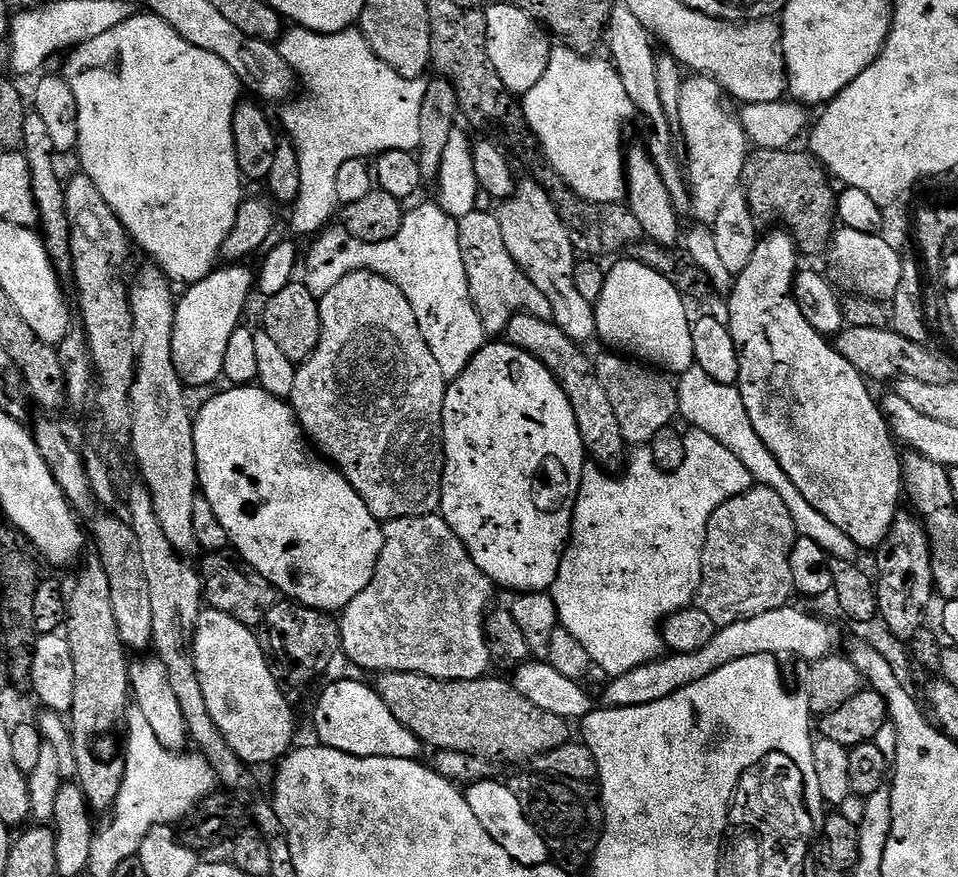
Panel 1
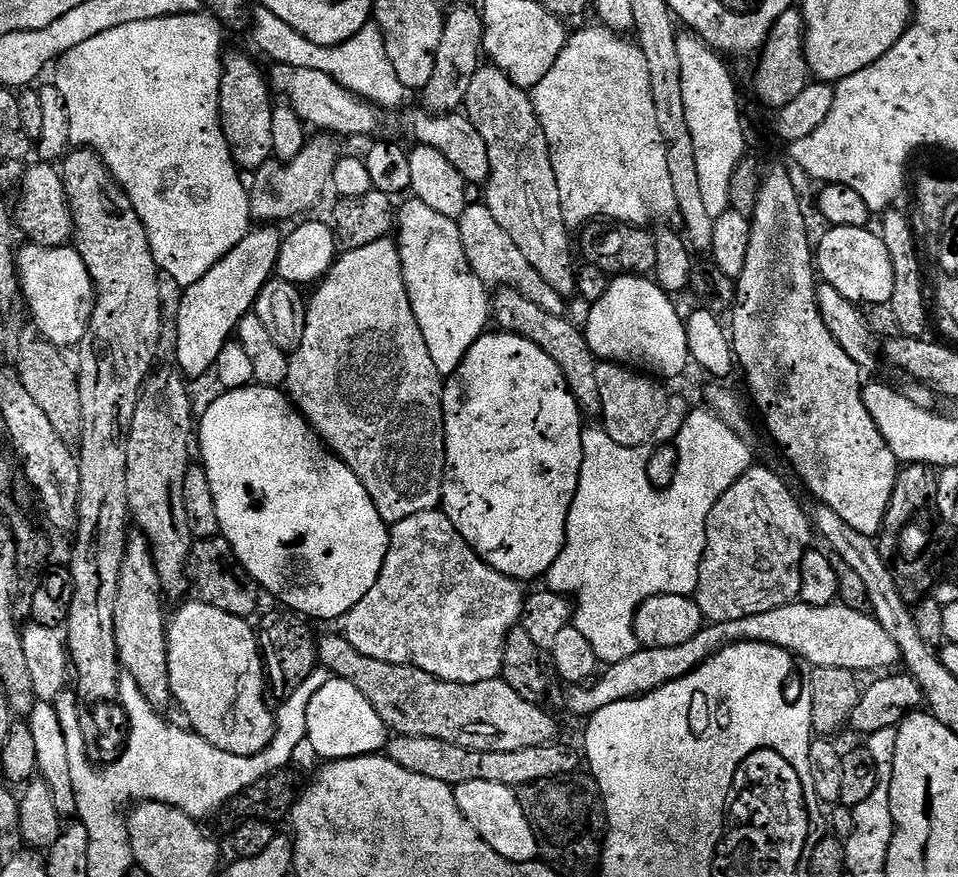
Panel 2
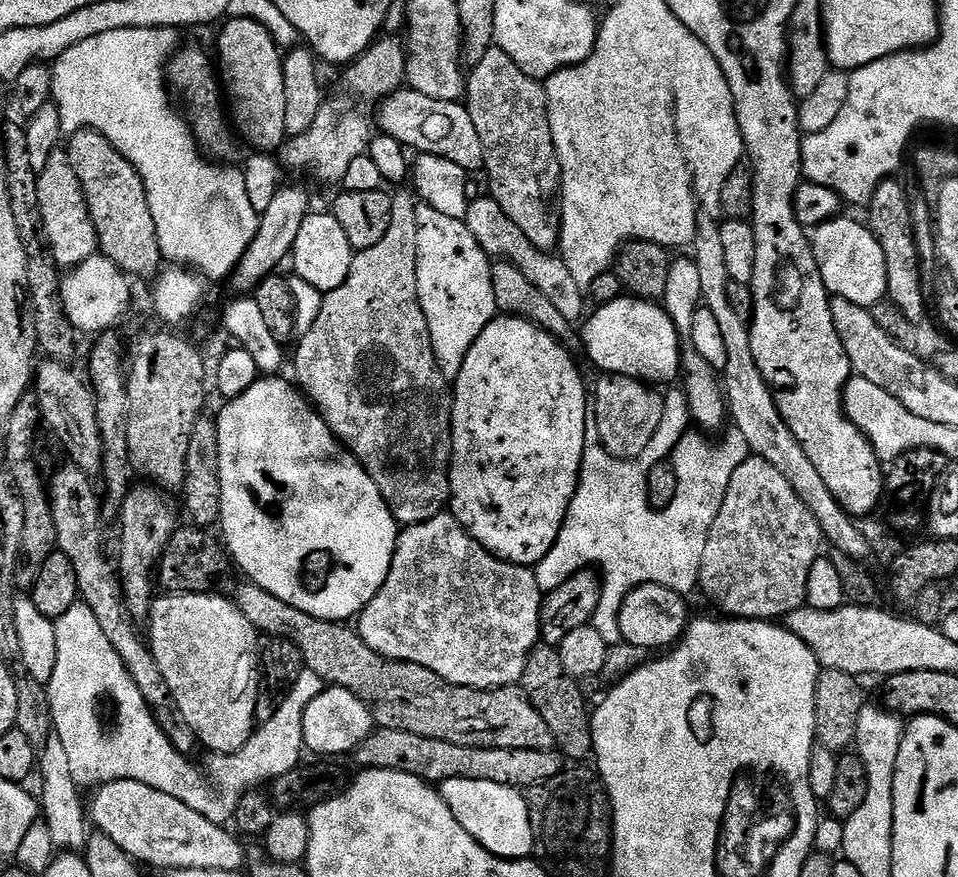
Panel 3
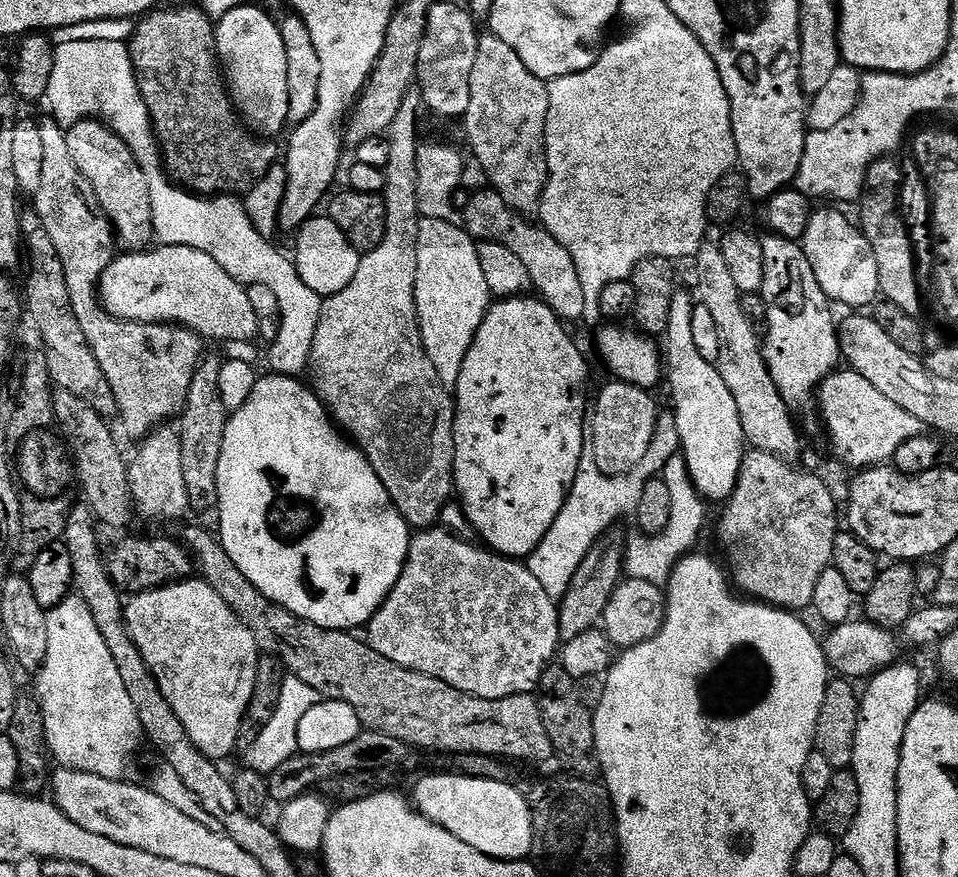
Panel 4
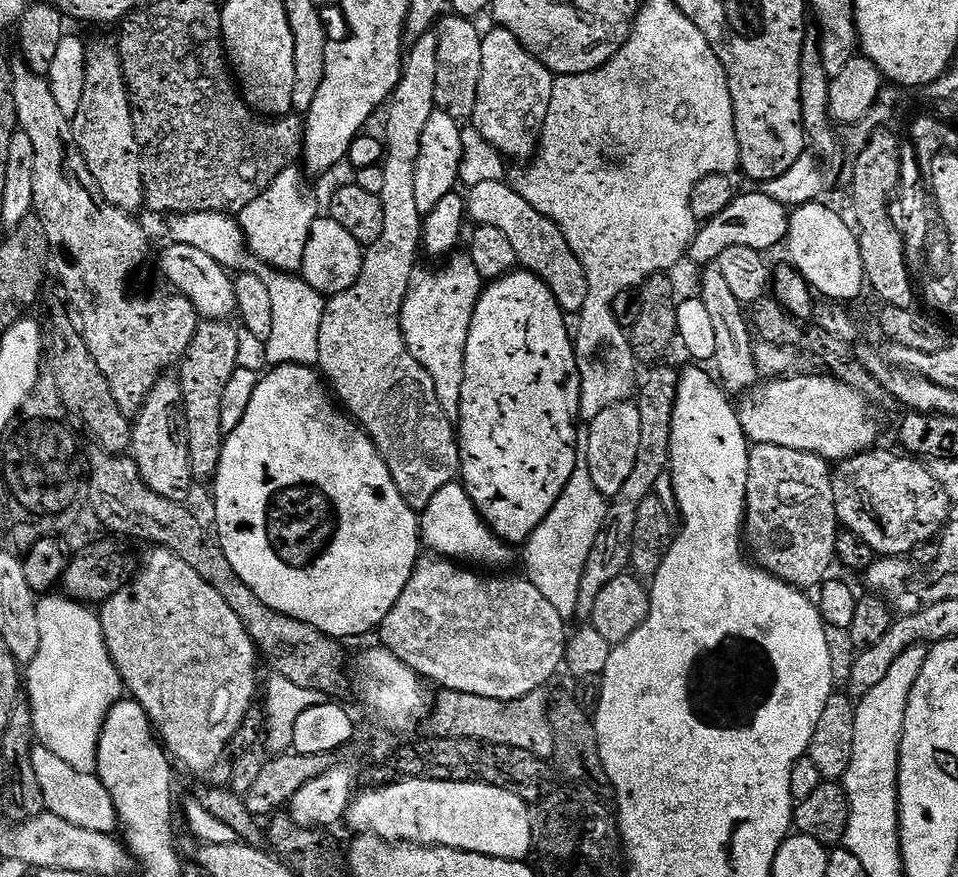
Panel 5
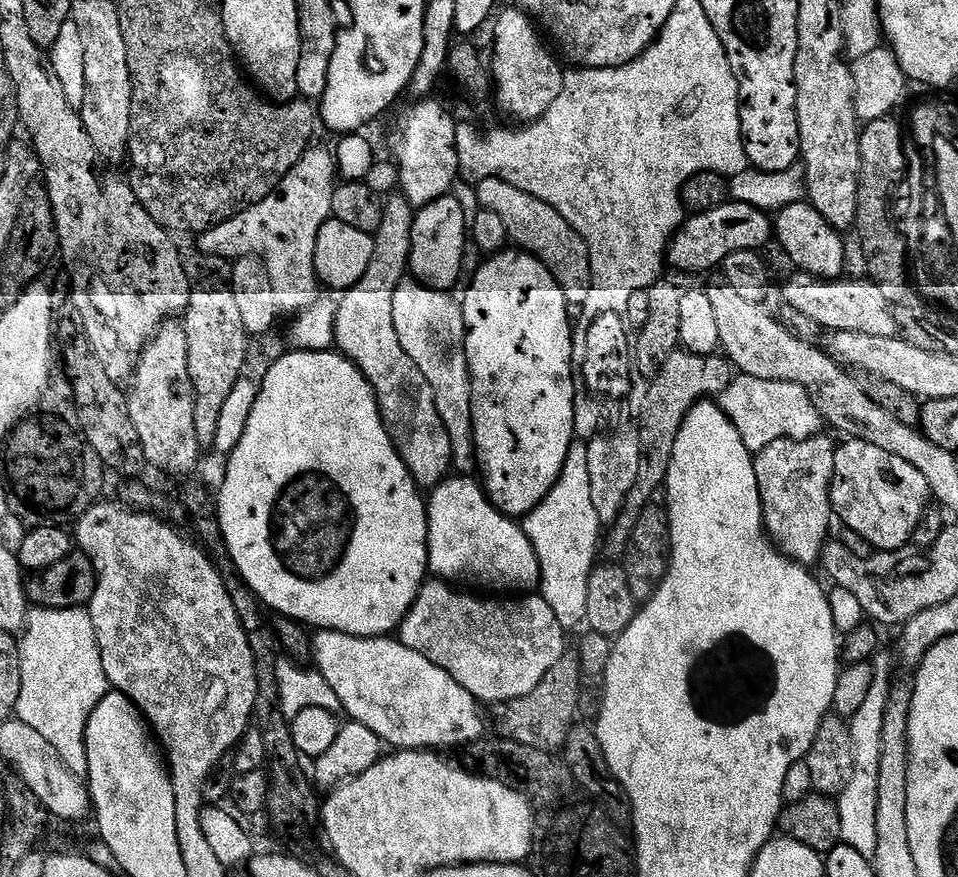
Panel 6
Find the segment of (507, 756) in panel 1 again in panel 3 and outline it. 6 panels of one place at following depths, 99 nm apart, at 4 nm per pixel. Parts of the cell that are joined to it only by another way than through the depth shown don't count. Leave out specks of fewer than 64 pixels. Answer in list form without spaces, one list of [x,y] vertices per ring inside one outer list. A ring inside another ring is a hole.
[[[251,582],[243,583],[235,585],[234,603],[238,610],[242,610],[242,614],[246,614],[246,618],[250,618],[256,631],[265,637],[279,638],[295,646],[307,671],[318,674],[318,678],[322,678],[325,685],[350,690],[350,694],[354,694],[368,707],[373,721],[379,727],[406,730],[406,734],[422,734],[422,738],[438,738],[438,742],[454,742],[454,746],[514,750],[546,750],[553,747],[554,734],[550,734],[550,726],[542,722],[542,714],[534,710],[534,706],[519,687],[467,688],[451,684],[438,678],[434,670],[426,670],[426,666],[388,660],[382,654],[370,650],[370,646],[362,642],[359,631],[347,623],[319,620],[302,610],[294,610],[294,606],[282,602],[282,598],[274,598],[274,594],[262,590],[262,586]]]

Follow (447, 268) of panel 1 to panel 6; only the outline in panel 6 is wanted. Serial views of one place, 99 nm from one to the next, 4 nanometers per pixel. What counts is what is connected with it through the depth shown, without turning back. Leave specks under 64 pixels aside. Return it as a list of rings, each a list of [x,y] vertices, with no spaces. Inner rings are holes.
[[[413,278],[401,280],[394,290],[394,330],[398,330],[398,342],[402,342],[402,350],[414,358],[414,366],[418,366],[426,382],[430,382],[430,390],[438,406],[438,418],[442,418],[442,426],[446,426],[446,434],[450,436],[452,468],[460,474],[472,474],[478,468],[476,443],[472,441],[472,383],[464,349],[464,314],[457,297],[455,300],[452,296],[447,291],[425,288]]]

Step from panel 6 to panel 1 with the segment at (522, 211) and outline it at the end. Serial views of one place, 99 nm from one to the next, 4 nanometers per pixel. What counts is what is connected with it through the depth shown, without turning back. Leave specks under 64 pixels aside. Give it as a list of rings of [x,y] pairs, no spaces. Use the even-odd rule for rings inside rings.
[[[472,211],[458,222],[460,226],[460,245],[462,246],[462,262],[466,262],[466,278],[470,282],[470,298],[474,302],[474,310],[478,310],[478,318],[482,318],[482,326],[489,337],[496,338],[507,333],[510,318],[520,312],[534,318],[551,320],[552,307],[546,294],[522,274],[518,262],[510,258],[510,250],[506,250],[506,242],[502,238],[502,226],[492,212],[478,213]]]

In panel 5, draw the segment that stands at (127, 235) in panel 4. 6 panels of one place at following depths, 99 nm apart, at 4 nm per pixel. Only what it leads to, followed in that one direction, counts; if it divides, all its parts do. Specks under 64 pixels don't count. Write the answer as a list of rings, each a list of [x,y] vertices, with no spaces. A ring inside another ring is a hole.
[[[96,44],[87,49],[87,54],[82,102],[70,118],[74,142],[86,158],[86,166],[90,166],[105,198],[119,208],[135,213],[136,208],[145,207],[144,161],[140,139],[134,130],[132,104],[128,101],[120,53],[113,45],[111,48],[108,44]]]

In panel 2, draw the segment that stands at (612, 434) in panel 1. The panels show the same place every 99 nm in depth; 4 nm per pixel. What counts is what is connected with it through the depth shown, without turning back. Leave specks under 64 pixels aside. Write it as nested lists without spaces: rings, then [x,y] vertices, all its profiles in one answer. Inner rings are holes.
[[[505,288],[497,296],[500,297],[497,300],[495,297],[490,304],[495,327],[501,332],[526,338],[534,342],[534,346],[542,346],[542,350],[546,350],[546,354],[550,354],[550,358],[558,362],[570,390],[576,395],[581,413],[585,417],[599,417],[602,410],[602,394],[598,394],[598,374],[596,373],[598,361],[596,355],[590,350],[588,339],[585,338],[583,331],[579,327],[575,328],[564,316],[546,314],[546,310],[538,306],[538,302],[530,302],[530,298],[526,298],[526,294],[518,290]]]

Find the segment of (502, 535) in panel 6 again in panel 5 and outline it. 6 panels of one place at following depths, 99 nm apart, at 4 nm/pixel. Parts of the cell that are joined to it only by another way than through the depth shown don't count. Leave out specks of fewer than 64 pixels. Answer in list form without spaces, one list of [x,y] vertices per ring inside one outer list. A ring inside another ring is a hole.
[[[453,482],[442,486],[442,490],[434,494],[430,506],[419,513],[419,518],[420,539],[429,553],[442,556],[445,560],[457,561],[464,566],[479,566],[484,570],[503,569],[500,567],[512,560],[513,549],[488,529],[488,523],[480,517],[463,483]]]

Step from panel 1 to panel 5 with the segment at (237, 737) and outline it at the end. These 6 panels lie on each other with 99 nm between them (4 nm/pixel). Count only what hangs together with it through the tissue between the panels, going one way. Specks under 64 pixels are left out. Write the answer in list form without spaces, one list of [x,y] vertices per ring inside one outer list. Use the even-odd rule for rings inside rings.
[[[156,546],[151,551],[153,552],[148,556],[148,565],[145,568],[143,565],[136,575],[125,583],[123,588],[119,588],[113,596],[109,596],[103,604],[99,605],[98,615],[102,634],[110,658],[118,670],[118,674],[124,679],[125,689],[130,693],[131,699],[137,700],[146,710],[146,714],[158,729],[159,739],[165,749],[175,757],[178,764],[178,759],[180,759],[182,767],[189,768],[192,772],[208,772],[216,763],[219,765],[223,761],[224,754],[228,750],[228,743],[234,738],[238,726],[242,726],[246,714],[254,707],[255,700],[252,699],[256,696],[258,649],[253,644],[250,634],[242,626],[238,614],[234,614],[234,610],[230,610],[230,606],[226,606],[226,598],[222,598],[222,594],[218,594],[218,590],[214,590],[214,586],[210,586],[210,582],[206,582],[206,578],[202,578],[202,574],[198,574],[198,570],[194,570],[194,566],[186,566],[186,562],[182,562],[182,558],[178,558],[178,554],[174,554],[168,548]]]

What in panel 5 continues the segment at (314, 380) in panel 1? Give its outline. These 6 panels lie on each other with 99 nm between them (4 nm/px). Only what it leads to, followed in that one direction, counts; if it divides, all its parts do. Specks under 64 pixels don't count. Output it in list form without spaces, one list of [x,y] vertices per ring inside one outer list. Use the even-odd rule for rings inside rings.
[[[430,30],[419,36],[407,49],[400,69],[400,81],[386,108],[388,121],[385,122],[384,134],[382,133],[382,167],[386,174],[386,186],[382,186],[382,194],[379,196],[382,210],[386,214],[386,223],[382,225],[382,238],[367,245],[362,274],[358,274],[358,283],[325,303],[322,330],[318,330],[318,368],[323,379],[330,385],[335,399],[343,405],[347,415],[351,416],[374,442],[402,498],[406,498],[406,502],[417,514],[423,512],[426,506],[430,506],[434,494],[438,494],[442,486],[453,483],[460,475],[460,441],[453,417],[448,416],[446,410],[442,410],[438,390],[434,390],[434,378],[430,378],[430,374],[426,374],[418,358],[410,354],[402,323],[408,283],[418,270],[416,255],[421,255],[422,252],[422,214],[414,198],[414,174],[422,144],[422,130],[426,130],[430,114],[437,111],[437,82],[438,38],[435,31]]]

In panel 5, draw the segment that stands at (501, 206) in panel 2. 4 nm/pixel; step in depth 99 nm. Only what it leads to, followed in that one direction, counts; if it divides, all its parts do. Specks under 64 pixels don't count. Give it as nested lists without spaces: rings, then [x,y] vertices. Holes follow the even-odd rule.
[[[492,26],[481,35],[480,41],[482,74],[478,78],[478,98],[471,123],[501,156],[509,161],[531,161],[540,147],[540,131],[550,110],[554,74],[527,51],[510,30]]]

